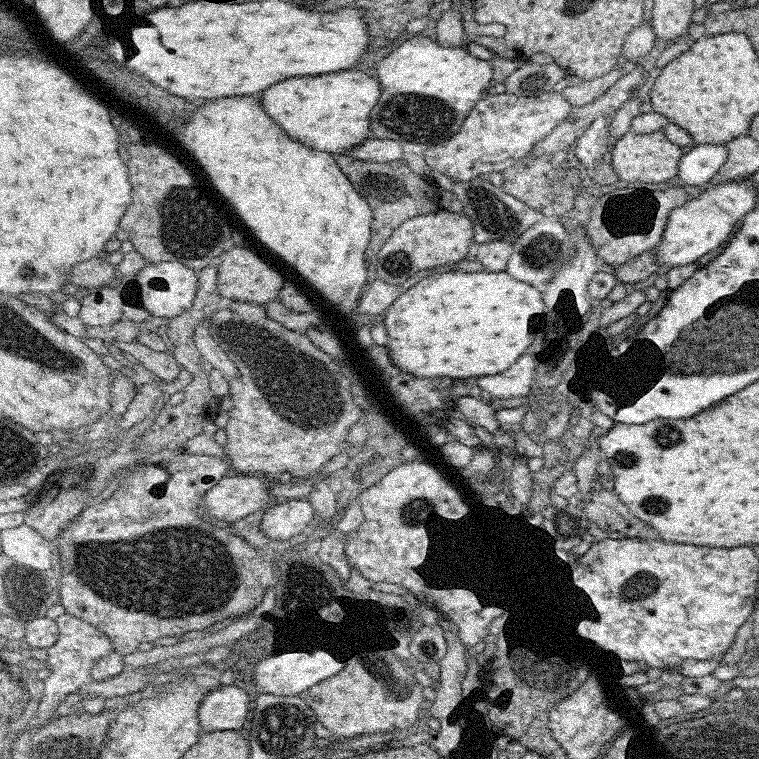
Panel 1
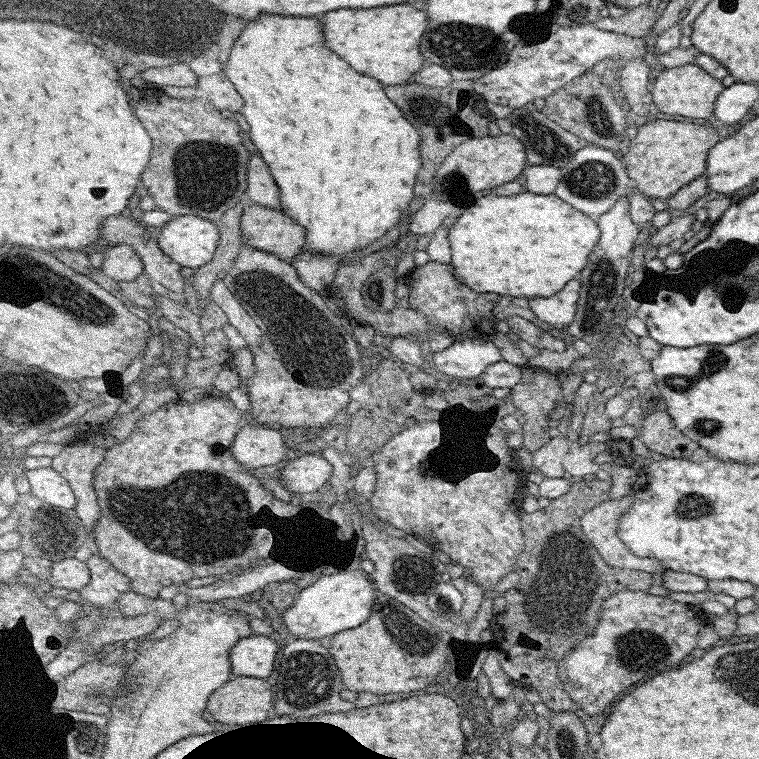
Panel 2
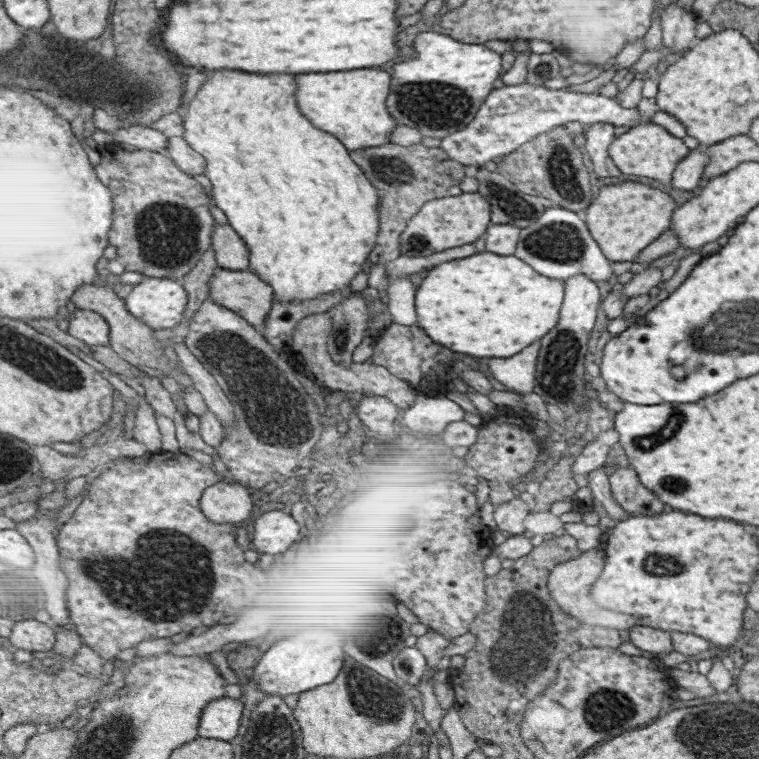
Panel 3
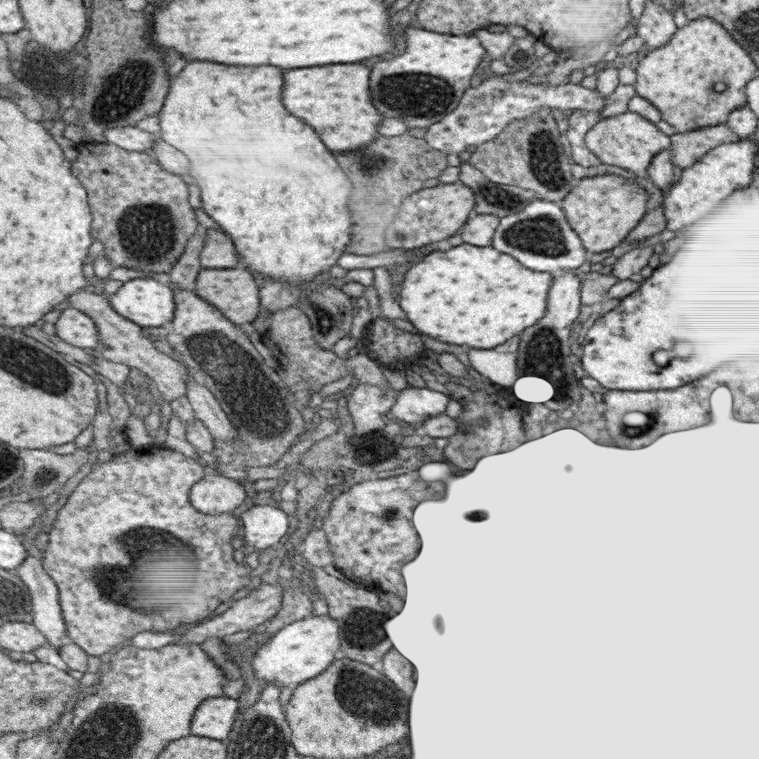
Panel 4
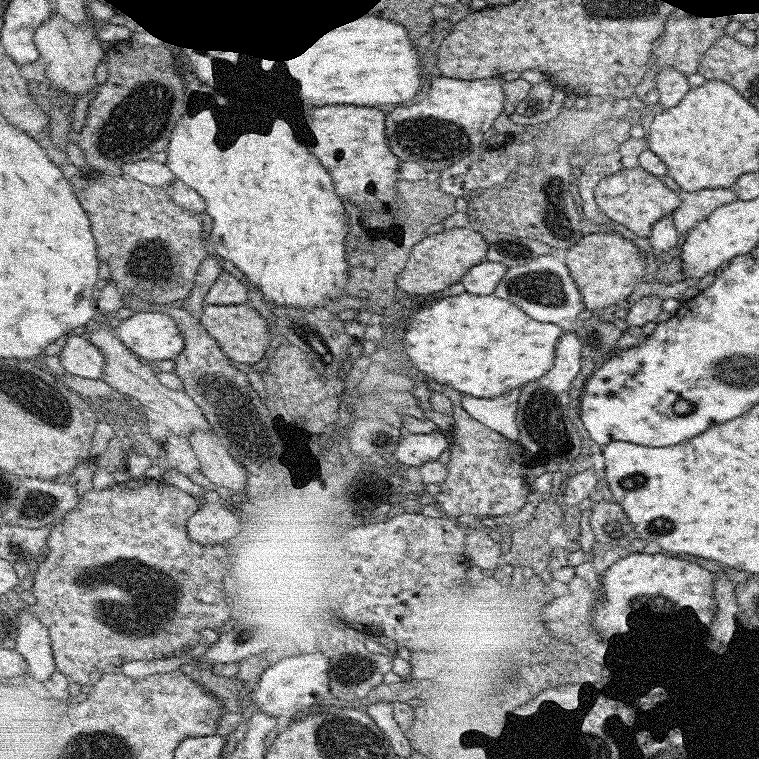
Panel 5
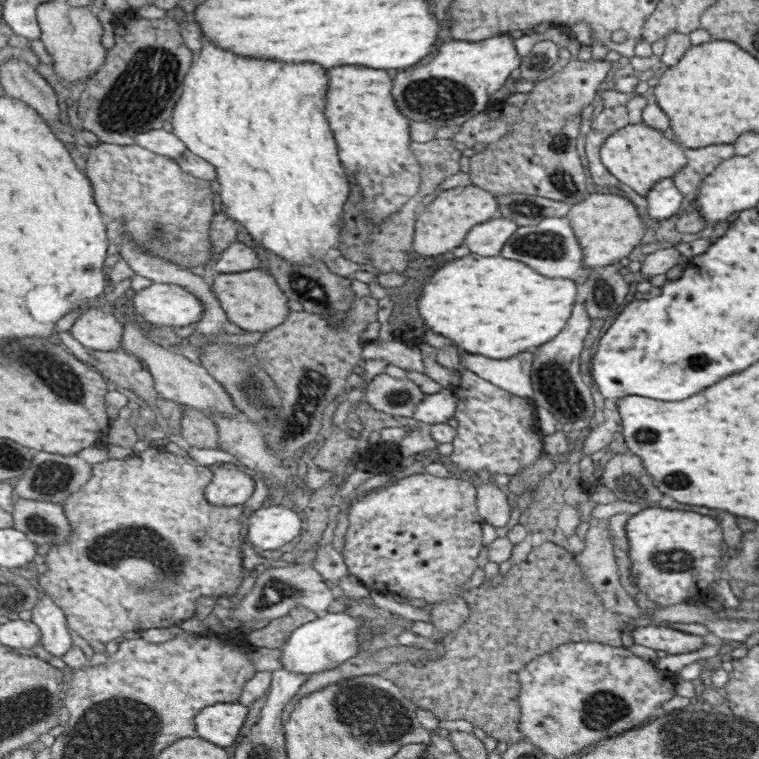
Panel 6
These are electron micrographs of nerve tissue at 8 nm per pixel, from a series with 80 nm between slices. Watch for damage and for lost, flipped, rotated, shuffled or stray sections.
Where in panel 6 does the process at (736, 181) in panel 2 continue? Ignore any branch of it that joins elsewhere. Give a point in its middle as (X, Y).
(741, 183)

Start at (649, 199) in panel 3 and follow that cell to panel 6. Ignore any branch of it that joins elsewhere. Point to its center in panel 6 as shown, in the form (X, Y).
(608, 227)

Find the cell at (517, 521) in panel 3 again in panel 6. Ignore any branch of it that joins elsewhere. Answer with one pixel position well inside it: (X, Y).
(494, 504)

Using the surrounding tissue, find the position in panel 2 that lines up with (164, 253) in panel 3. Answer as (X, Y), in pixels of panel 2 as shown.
(199, 192)

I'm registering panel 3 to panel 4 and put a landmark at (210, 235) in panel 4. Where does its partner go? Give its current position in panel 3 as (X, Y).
(227, 238)

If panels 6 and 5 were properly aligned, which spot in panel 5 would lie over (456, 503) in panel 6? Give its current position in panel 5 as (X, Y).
(439, 542)

